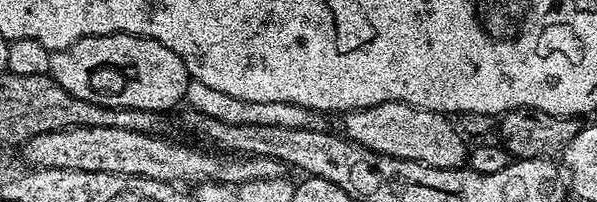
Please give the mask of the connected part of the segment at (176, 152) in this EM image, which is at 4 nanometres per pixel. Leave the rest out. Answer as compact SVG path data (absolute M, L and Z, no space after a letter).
M65 128L61 132L39 134L23 145L25 160L30 169L50 168L72 172L102 172L103 174L127 174L152 180L178 182L177 180L218 180L224 184L238 185L255 182L259 178L285 176L286 165L275 158L246 156L220 160L212 151L200 152L185 144L172 144L169 138L135 134L135 130L111 130L110 128Z

